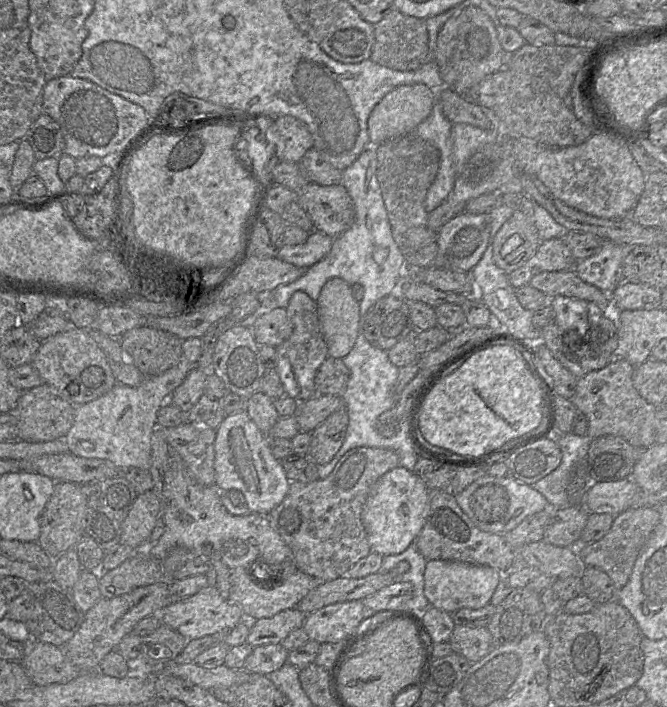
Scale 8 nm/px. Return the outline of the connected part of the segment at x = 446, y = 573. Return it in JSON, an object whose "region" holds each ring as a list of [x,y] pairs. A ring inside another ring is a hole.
{"region":[[[427,560],[424,572],[424,595],[430,606],[453,613],[462,608],[479,609],[490,603],[502,579],[502,572],[490,566],[458,561]]]}

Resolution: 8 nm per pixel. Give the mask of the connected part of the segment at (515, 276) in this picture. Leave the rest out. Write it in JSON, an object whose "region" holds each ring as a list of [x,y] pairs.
{"region":[[[562,238],[541,241],[539,248],[522,267],[508,274],[514,289],[529,285],[536,274],[545,271],[572,270],[577,261]]]}

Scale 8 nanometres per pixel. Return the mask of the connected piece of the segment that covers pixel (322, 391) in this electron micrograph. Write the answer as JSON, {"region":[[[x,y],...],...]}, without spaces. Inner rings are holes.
{"region":[[[328,356],[315,376],[315,395],[340,395],[345,391],[350,372],[343,359]]]}

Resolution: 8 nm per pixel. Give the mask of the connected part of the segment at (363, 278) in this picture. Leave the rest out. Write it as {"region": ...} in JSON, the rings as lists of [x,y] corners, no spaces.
{"region":[[[376,146],[365,149],[359,157],[345,170],[342,171],[340,182],[352,199],[355,209],[355,220],[345,232],[334,238],[330,252],[320,261],[308,267],[306,272],[315,272],[315,275],[326,275],[326,282],[334,277],[345,280],[350,285],[359,283],[364,287],[364,296],[359,302],[360,327],[363,329],[365,316],[368,309],[380,298],[396,293],[398,279],[405,274],[406,261],[396,244],[391,230],[387,210],[383,201],[381,188],[377,178],[377,153]]]}

